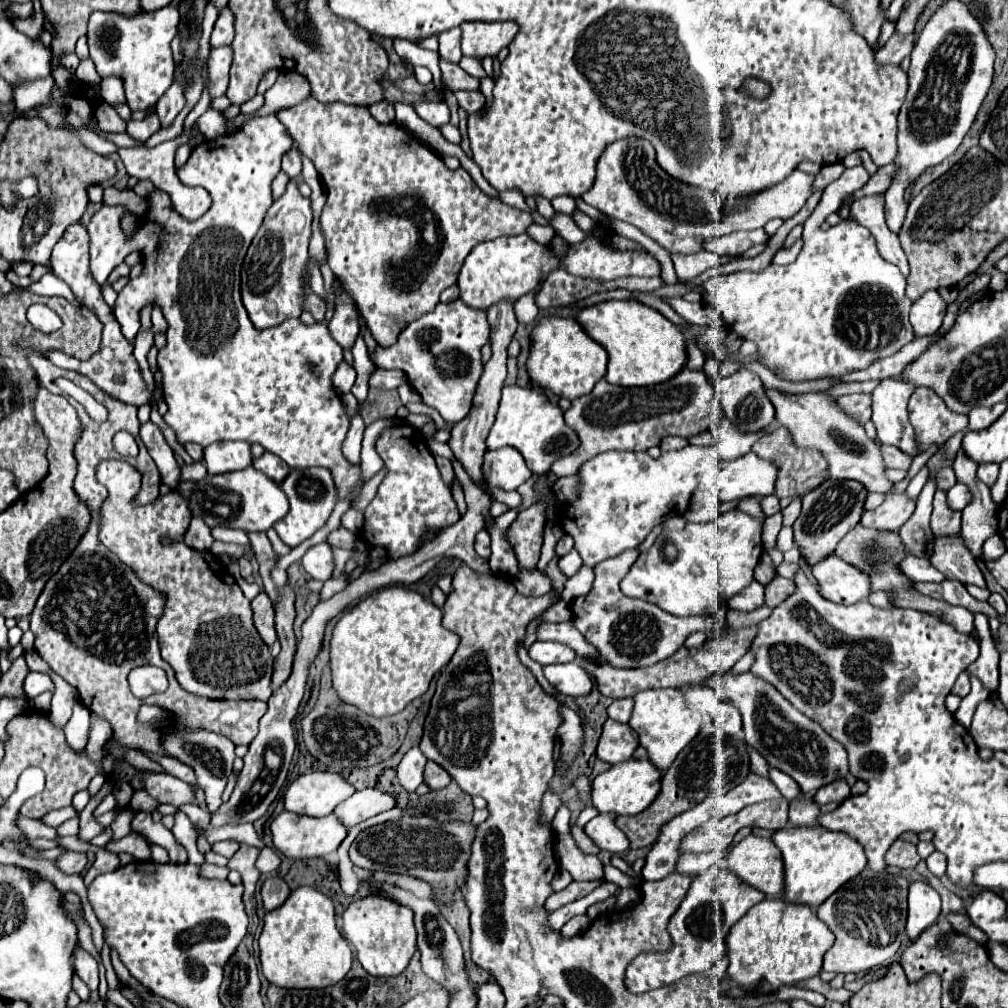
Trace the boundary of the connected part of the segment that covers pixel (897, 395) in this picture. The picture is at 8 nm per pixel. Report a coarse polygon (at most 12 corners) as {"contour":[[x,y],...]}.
{"contour":[[883,379],[871,393],[877,441],[917,455],[907,419],[913,387]]}

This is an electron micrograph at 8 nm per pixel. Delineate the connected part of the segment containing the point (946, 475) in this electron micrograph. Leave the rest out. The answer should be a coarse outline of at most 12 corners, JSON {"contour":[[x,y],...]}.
{"contour":[[953,435],[927,461],[929,479],[949,491],[963,435]]}

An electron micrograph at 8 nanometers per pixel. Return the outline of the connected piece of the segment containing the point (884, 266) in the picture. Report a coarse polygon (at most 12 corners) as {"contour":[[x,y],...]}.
{"contour":[[868,229],[711,277],[707,303],[779,379],[841,377],[915,333]]}

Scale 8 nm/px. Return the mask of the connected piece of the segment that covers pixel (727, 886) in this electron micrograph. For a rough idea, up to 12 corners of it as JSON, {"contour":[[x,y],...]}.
{"contour":[[723,867],[697,875],[669,919],[671,947],[625,971],[631,993],[705,973],[765,895]]}

